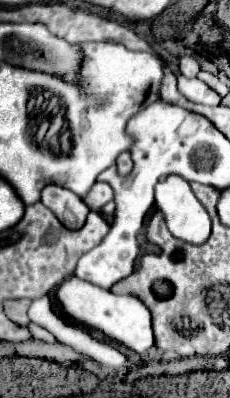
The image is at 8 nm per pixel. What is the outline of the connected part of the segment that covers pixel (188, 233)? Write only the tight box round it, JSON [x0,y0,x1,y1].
[155,176,211,246]

